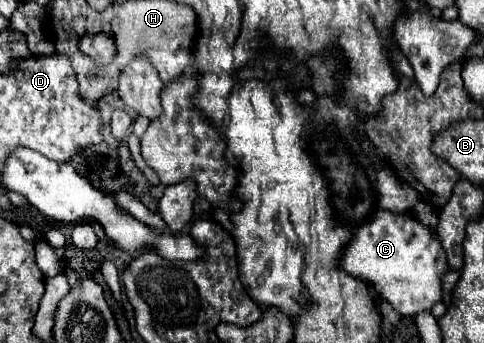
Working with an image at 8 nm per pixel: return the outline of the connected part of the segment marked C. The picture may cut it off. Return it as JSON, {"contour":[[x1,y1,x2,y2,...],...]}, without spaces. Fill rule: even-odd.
{"contour":[[375,210,371,222,365,222,355,228,355,236,351,236,351,244,343,248,343,256,339,258,339,268,347,270,347,274,365,280,381,298,385,298,399,314,415,316,421,310,431,310,435,302,441,300,441,276,447,272,445,252,441,248,439,238,433,238,429,228,419,224,411,214,395,214,389,210]]}

